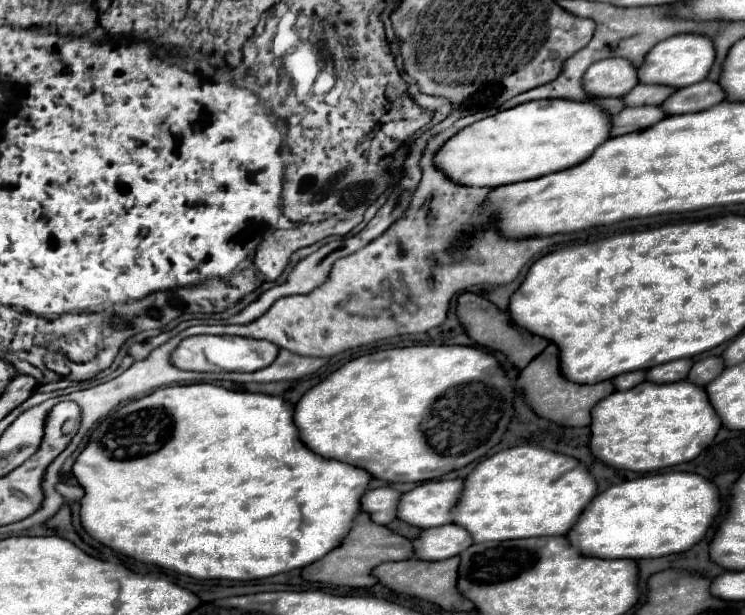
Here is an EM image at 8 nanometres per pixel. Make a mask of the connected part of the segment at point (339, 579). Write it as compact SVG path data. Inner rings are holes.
M359 513L355 519L355 527L345 537L345 541L321 557L319 561L307 565L303 569L303 579L307 581L321 581L321 583L333 583L333 585L347 585L347 587L371 587L377 583L377 577L371 577L373 569L379 563L385 561L399 561L399 559L411 559L415 553L413 539L407 539L395 531L391 531L385 525L371 523L371 517L367 513Z

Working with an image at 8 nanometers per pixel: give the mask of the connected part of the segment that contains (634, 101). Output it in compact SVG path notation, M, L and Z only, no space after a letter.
M639 83L635 89L631 89L625 95L625 105L653 105L653 103L663 103L667 97L671 97L675 93L675 87L669 85L643 85Z

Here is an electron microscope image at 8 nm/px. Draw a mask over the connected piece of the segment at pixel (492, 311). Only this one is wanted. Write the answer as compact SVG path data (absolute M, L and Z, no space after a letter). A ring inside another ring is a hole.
M463 293L459 299L457 299L457 313L459 313L459 319L461 323L465 325L467 333L483 347L487 349L493 349L493 351L501 351L507 355L509 361L513 361L515 367L523 369L527 367L547 345L549 341L545 337L539 337L539 335L533 335L529 333L527 329L523 327L517 327L509 313L507 311L501 311L497 305L493 305L489 299L485 299L483 295L479 293Z

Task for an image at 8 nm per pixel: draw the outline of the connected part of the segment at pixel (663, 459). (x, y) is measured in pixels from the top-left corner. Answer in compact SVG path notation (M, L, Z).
M687 379L675 383L643 381L633 389L615 391L595 405L591 451L617 469L647 473L693 461L713 443L719 429L719 415L711 407L705 387Z

